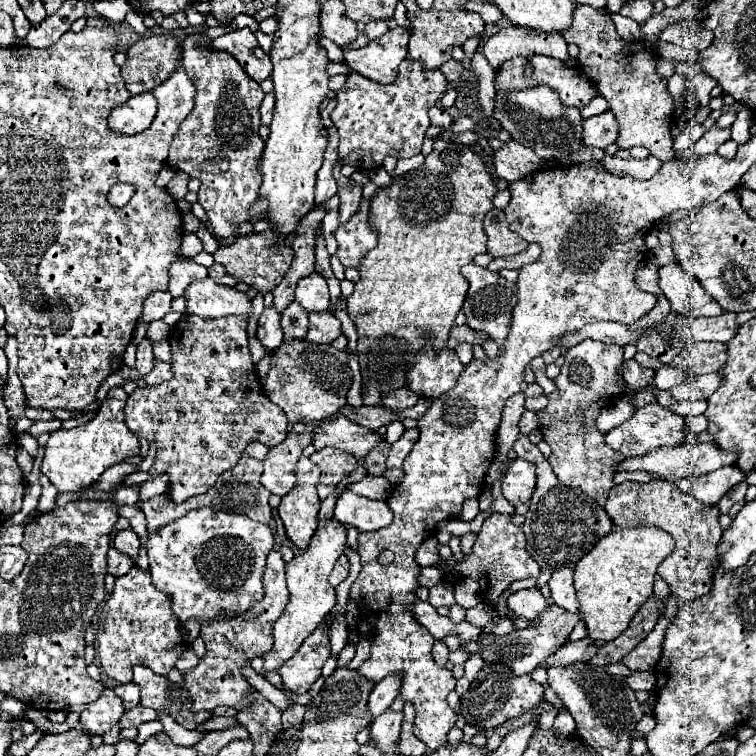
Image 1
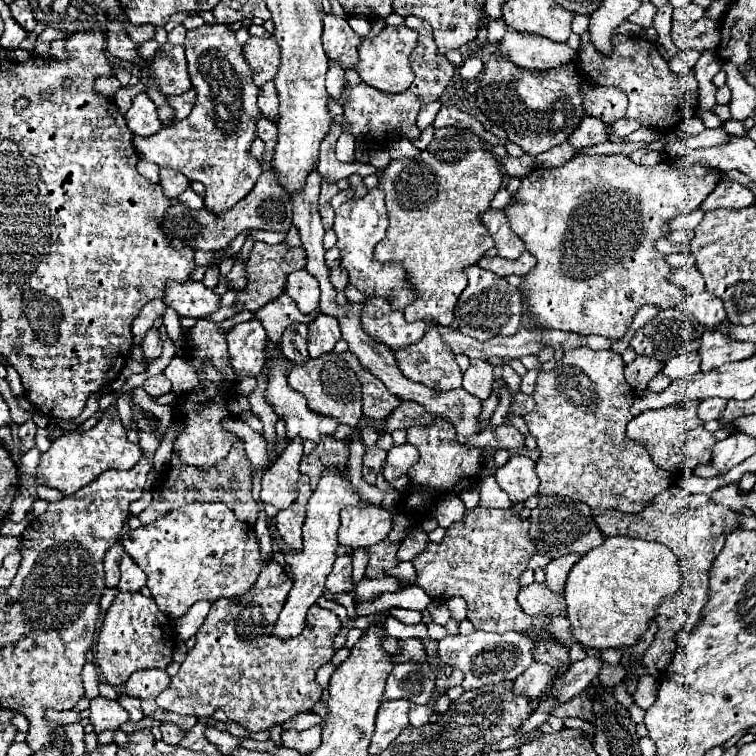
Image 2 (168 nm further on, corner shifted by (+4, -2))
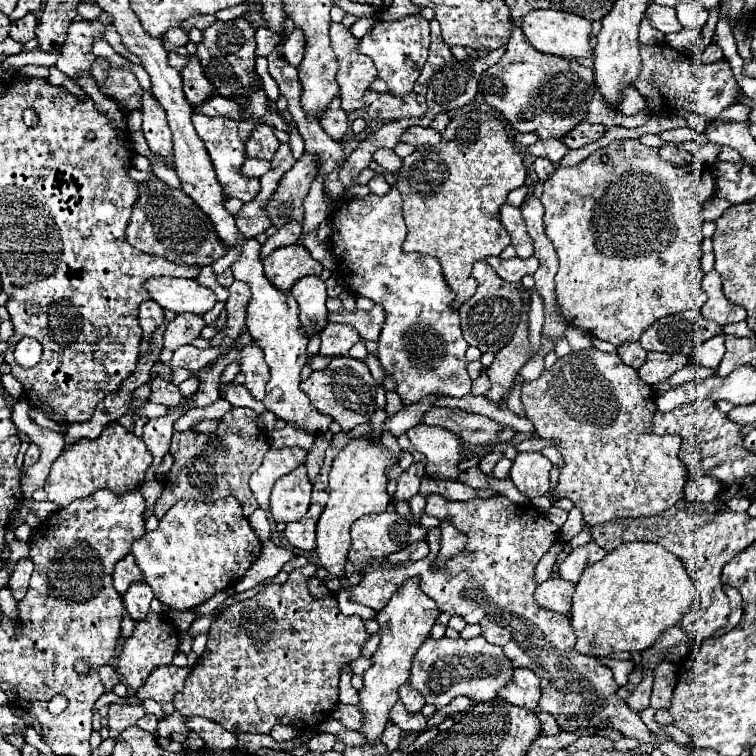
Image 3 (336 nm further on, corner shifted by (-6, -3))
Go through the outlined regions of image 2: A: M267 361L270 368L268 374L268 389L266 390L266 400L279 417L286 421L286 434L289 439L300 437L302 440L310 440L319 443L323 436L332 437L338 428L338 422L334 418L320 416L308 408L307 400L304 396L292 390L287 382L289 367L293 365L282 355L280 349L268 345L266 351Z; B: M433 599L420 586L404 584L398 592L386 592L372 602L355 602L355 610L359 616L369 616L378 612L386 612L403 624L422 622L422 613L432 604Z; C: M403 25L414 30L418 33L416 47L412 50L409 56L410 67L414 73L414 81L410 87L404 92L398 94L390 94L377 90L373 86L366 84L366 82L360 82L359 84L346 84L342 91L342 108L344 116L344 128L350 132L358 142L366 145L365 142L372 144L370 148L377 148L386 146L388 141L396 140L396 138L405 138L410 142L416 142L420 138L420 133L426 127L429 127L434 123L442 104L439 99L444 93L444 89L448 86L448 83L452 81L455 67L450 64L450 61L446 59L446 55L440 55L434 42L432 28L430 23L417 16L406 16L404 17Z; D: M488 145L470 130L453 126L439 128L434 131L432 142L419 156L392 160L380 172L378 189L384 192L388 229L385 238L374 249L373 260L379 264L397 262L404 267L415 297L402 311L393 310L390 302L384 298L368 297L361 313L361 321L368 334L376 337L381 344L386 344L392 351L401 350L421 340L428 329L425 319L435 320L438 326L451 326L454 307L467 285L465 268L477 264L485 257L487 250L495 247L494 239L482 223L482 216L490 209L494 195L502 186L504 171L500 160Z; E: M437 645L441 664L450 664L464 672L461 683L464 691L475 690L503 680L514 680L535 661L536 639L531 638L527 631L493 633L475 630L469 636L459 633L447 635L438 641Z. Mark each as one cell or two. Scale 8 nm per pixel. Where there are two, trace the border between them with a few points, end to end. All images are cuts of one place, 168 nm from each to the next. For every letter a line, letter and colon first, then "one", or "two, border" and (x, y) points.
A: one
B: two, border (386, 612), (392, 606), (399, 606), (415, 609), (420, 613)
C: two, border (438, 101), (429, 102), (418, 113), (416, 122), (421, 130)
D: two, border (401, 311), (401, 314), (407, 321), (424, 320)
E: one

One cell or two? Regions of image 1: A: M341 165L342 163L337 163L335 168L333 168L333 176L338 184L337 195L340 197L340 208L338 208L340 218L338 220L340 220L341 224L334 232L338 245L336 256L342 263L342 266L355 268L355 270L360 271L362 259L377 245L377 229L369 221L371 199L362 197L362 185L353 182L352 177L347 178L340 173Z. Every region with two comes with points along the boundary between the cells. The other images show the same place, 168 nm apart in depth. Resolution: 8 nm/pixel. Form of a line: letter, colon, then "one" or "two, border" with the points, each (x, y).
A: two, border (362, 197), (357, 209), (345, 223), (341, 224)

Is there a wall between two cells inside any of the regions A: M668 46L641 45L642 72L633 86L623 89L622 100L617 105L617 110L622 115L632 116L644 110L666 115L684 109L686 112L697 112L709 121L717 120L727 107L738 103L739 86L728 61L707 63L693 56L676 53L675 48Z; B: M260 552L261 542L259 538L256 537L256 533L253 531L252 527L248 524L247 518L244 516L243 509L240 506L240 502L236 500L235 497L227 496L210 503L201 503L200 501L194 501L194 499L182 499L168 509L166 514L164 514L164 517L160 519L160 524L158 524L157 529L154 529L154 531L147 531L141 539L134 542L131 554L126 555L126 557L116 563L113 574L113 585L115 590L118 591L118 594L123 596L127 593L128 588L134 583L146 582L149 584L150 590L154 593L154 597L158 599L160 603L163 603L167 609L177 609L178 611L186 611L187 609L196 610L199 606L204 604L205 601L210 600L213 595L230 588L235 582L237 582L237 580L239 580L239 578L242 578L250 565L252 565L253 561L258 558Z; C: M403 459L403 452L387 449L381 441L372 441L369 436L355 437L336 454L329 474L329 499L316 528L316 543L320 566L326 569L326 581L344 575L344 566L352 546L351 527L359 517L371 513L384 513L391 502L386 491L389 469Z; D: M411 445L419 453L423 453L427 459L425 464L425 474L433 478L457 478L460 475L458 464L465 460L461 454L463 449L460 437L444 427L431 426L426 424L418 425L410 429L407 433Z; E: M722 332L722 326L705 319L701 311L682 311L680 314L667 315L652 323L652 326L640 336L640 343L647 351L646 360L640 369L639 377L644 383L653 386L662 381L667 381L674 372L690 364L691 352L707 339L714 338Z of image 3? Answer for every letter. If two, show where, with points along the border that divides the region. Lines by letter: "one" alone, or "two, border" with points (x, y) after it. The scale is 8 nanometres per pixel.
A: two, border (634, 85), (645, 98), (647, 109)
B: two, border (131, 553), (138, 567), (145, 581)
C: one
D: one
E: two, border (647, 352), (650, 350), (682, 352), (688, 356)

